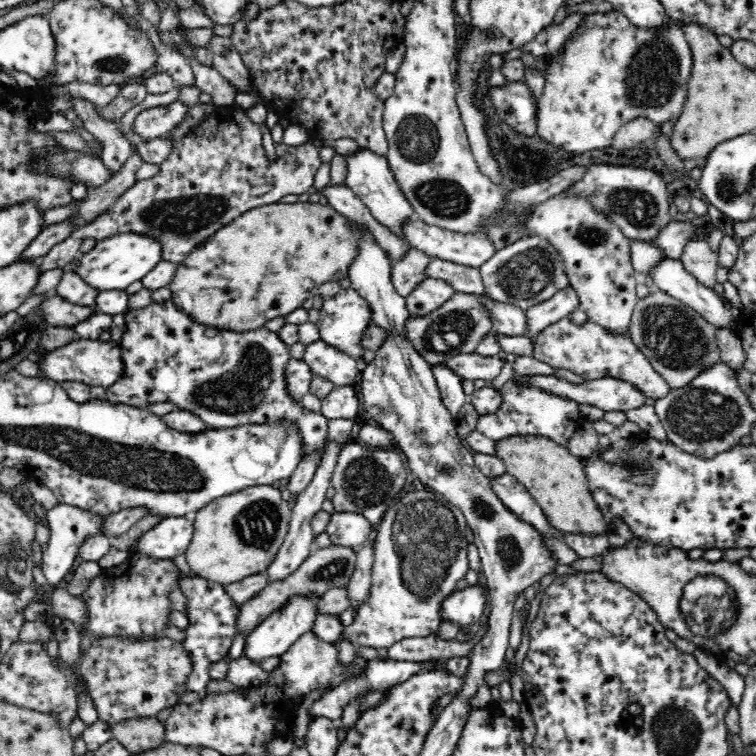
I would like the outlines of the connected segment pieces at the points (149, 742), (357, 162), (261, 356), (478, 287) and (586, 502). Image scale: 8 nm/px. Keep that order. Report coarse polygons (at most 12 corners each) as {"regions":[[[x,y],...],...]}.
{"regions":[[[157,717],[122,720],[113,737],[132,754],[158,748],[165,724]],[[343,156],[345,184],[400,238],[416,216],[388,159]],[[171,299],[128,309],[106,401],[172,402],[212,429],[328,419],[287,392],[266,327],[194,322]],[[432,257],[428,277],[454,292],[485,294],[478,268]],[[543,436],[494,442],[551,527],[600,536],[608,520],[581,458]]]}

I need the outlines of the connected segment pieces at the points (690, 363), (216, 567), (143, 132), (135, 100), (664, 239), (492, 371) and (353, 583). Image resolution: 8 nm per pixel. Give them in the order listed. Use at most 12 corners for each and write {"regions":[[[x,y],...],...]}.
{"regions":[[[660,289],[628,333],[671,389],[722,361],[716,327]],[[272,485],[191,515],[184,552],[222,585],[265,572],[292,506]],[[182,102],[143,109],[135,138],[166,137],[187,118]],[[140,83],[121,84],[118,96],[100,115],[118,122],[142,104],[147,88]],[[672,220],[650,242],[680,259],[696,226]],[[472,352],[444,365],[464,380],[494,380],[505,361]],[[373,544],[360,548],[347,592],[357,612],[372,588]]]}

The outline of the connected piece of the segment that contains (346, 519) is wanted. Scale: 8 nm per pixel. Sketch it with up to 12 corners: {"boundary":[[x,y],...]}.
{"boundary":[[331,514],[326,533],[333,544],[356,548],[373,525],[362,514]]}

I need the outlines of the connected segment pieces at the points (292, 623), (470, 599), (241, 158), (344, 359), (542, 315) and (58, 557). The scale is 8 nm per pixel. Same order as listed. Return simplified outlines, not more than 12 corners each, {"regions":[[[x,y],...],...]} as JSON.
{"regions":[[[292,596],[245,636],[244,655],[284,654],[312,630],[316,600]],[[480,584],[457,590],[440,606],[442,620],[467,626],[486,608]],[[217,106],[159,172],[56,244],[158,239],[181,263],[218,229],[308,193],[319,148],[269,162],[261,124]],[[322,339],[303,360],[336,387],[352,385],[357,359]],[[568,285],[525,310],[528,337],[567,317],[579,305]],[[58,503],[46,512],[50,536],[41,569],[54,588],[78,548],[105,520]]]}

